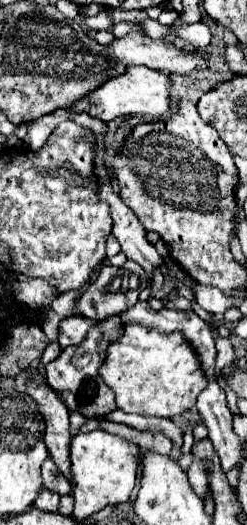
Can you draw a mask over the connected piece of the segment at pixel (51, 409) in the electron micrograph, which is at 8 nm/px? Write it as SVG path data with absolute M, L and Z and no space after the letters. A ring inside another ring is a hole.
M35 375L35 379L27 383L27 391L35 401L39 401L39 407L43 409L43 417L47 421L45 441L47 441L51 459L57 463L59 471L65 473L67 479L71 479L71 469L69 469L71 463L67 461L67 449L71 443L69 411L63 405L63 401L59 401L55 391L41 381L39 375Z

